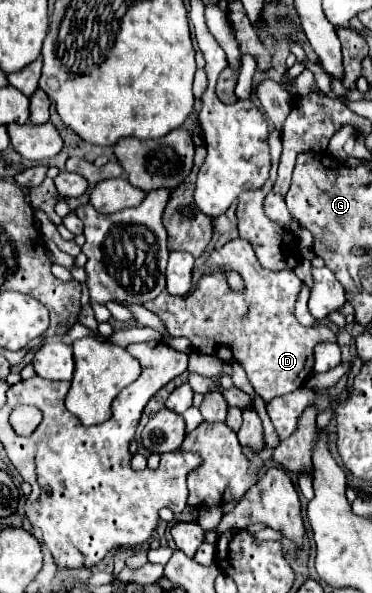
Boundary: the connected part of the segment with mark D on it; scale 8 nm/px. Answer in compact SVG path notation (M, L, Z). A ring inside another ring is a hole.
M233 239L233 241L225 243L221 249L217 249L217 269L207 271L187 297L175 297L171 293L163 291L153 301L153 305L151 305L151 301L147 301L143 307L151 309L163 321L169 335L187 337L195 351L217 357L221 361L239 363L245 369L247 379L253 385L255 393L265 403L269 403L277 395L291 393L291 391L297 391L299 387L303 387L307 377L311 377L311 373L313 373L313 347L317 343L321 343L321 341L335 343L337 341L335 333L327 325L319 323L315 327L303 327L297 321L297 317L295 317L297 291L291 287L297 287L297 291L301 287L301 281L297 279L295 273L263 269L255 257L251 245L245 239ZM229 271L241 273L241 277L243 277L243 289L241 291L233 289L227 283Z

